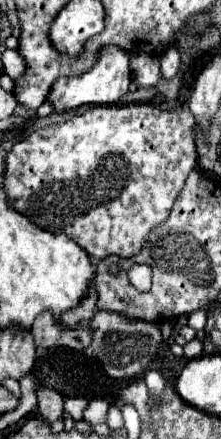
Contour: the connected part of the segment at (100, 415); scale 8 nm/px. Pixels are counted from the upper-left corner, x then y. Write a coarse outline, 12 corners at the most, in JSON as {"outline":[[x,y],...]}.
{"outline":[[100,397],[84,411],[84,421],[106,423],[110,401]]}

